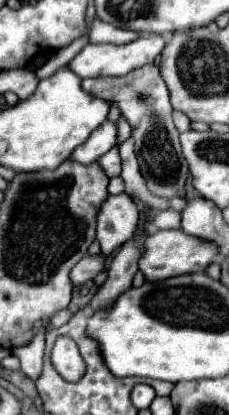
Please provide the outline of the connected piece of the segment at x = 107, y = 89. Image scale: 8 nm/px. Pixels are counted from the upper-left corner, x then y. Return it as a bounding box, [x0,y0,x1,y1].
[83,64,189,198]

